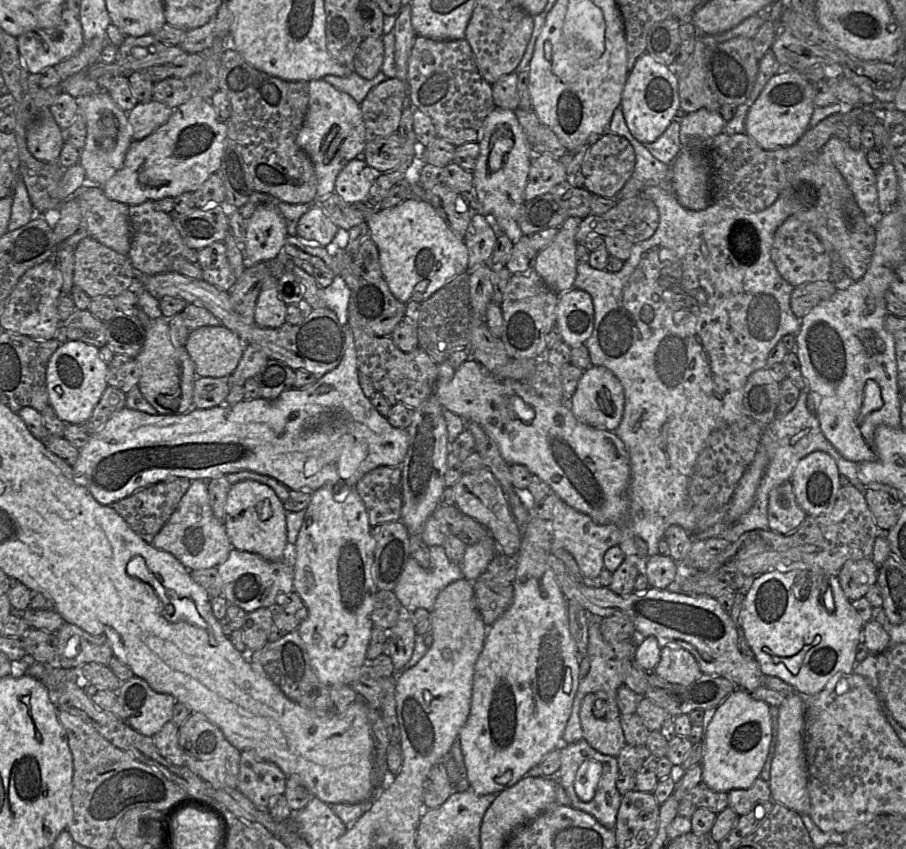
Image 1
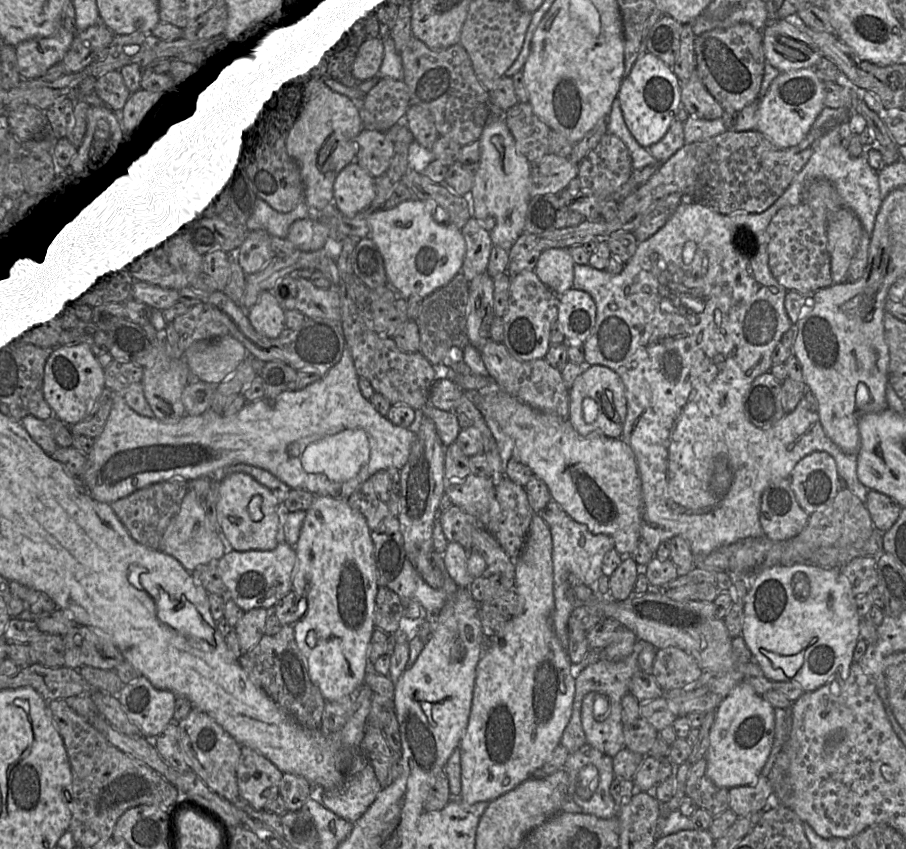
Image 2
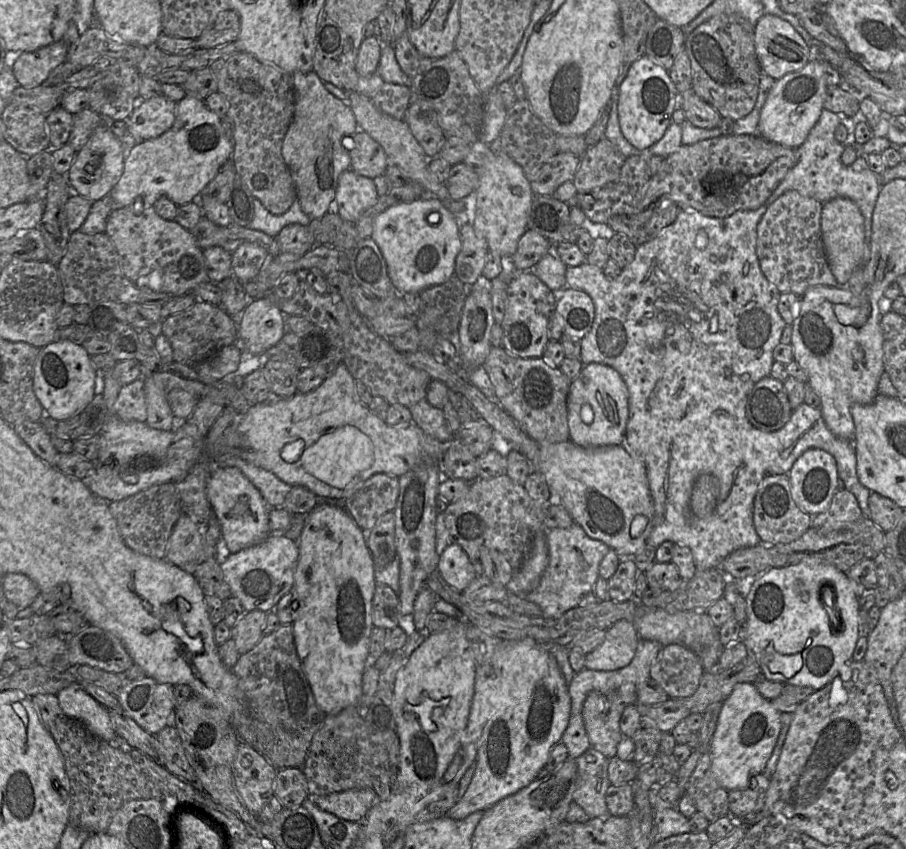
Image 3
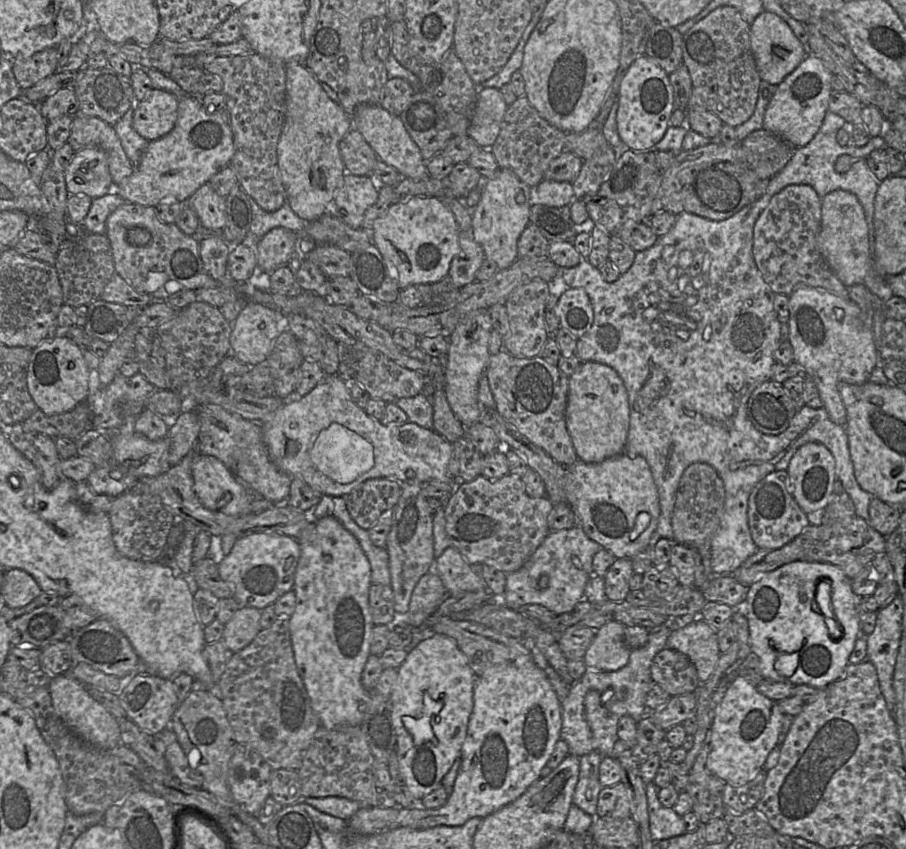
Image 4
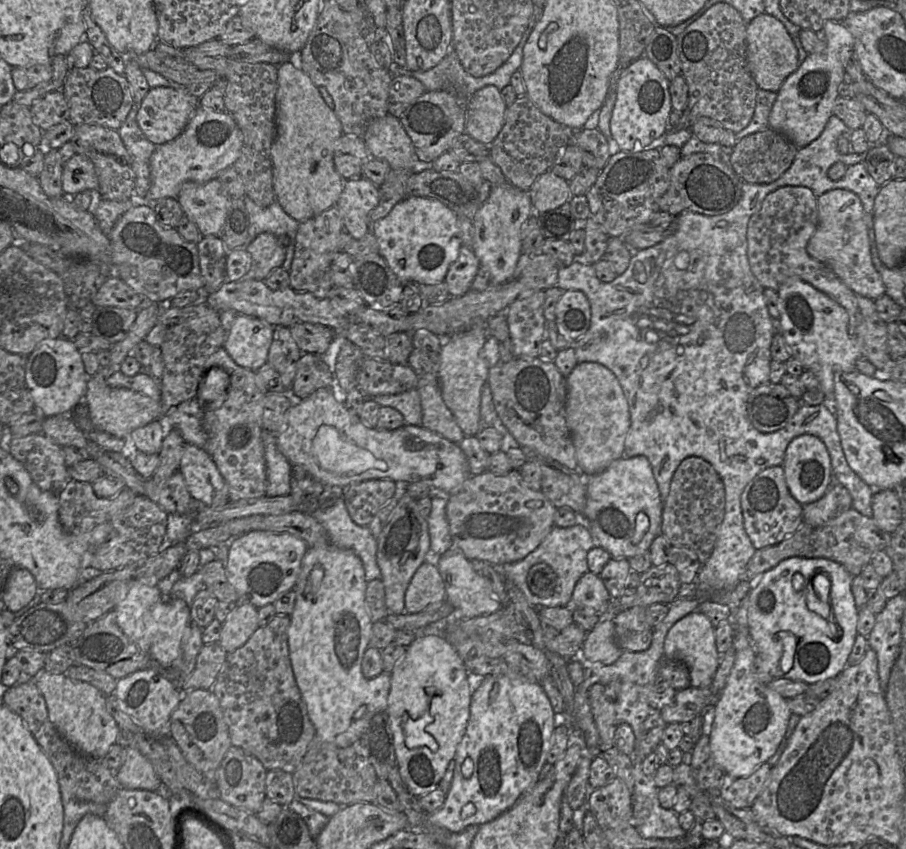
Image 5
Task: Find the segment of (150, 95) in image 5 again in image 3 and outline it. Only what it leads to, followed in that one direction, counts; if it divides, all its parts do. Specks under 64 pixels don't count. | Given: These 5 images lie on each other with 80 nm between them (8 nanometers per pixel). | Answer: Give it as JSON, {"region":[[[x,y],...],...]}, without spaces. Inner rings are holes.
{"region":[[[165,95],[138,102],[125,121],[136,143],[156,138],[169,130],[176,118],[176,102]]]}

